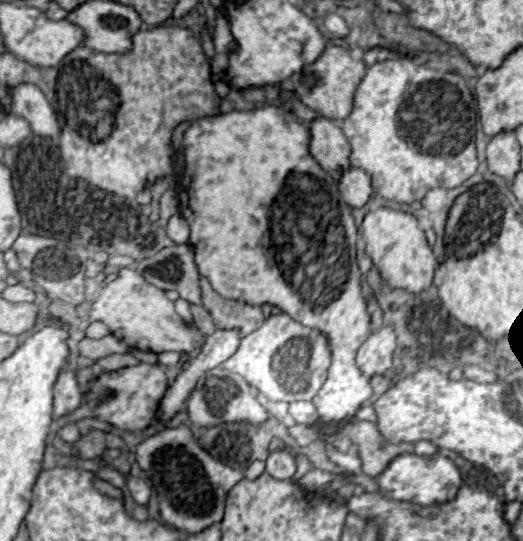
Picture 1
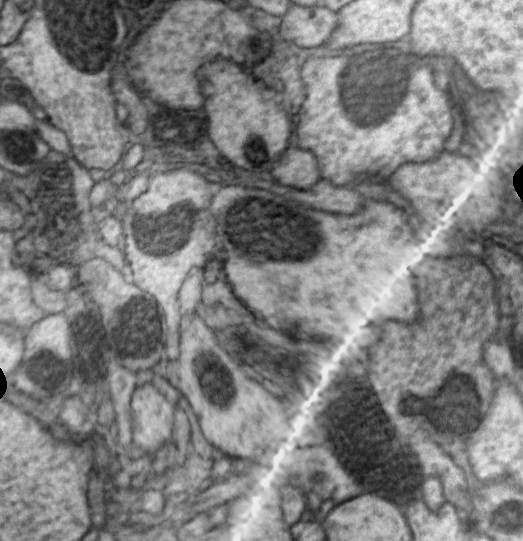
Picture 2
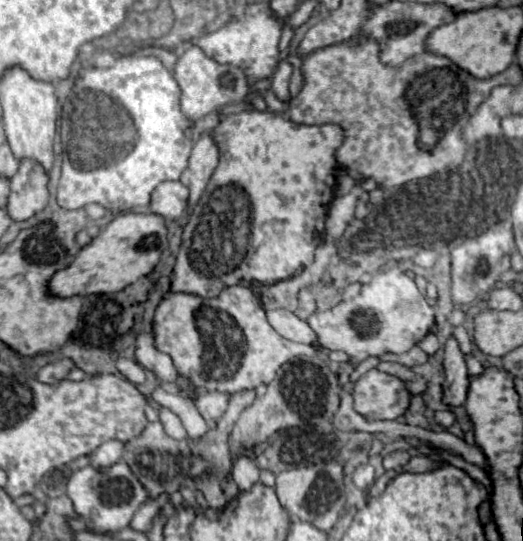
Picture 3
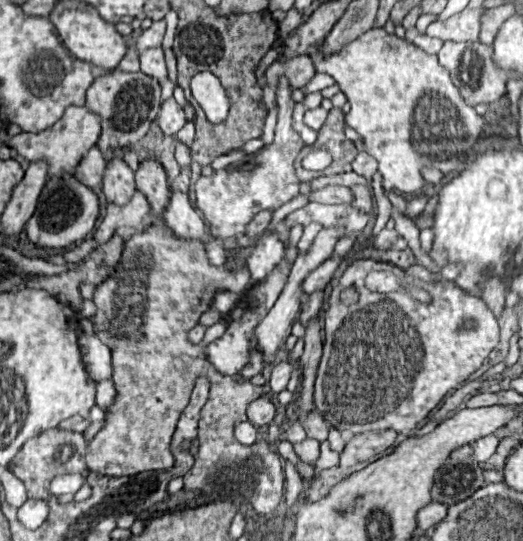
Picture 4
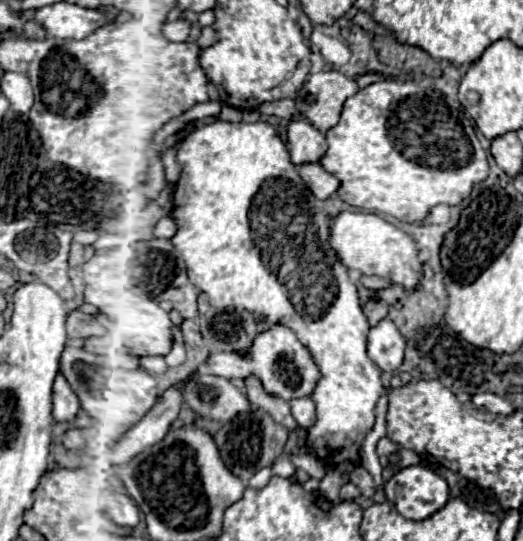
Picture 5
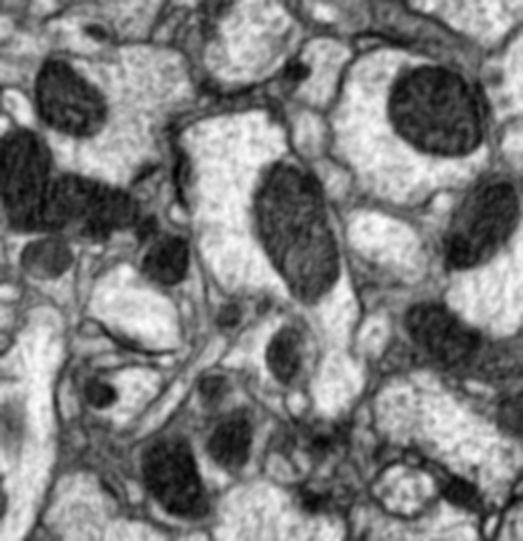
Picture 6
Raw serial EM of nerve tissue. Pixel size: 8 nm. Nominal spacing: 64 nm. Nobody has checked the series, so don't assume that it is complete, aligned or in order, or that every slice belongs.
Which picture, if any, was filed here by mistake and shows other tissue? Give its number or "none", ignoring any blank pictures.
4

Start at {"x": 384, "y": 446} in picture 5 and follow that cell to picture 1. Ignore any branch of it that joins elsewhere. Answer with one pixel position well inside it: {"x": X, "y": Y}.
{"x": 376, "y": 454}

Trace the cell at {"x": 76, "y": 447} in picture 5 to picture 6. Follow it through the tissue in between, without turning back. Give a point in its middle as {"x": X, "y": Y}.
{"x": 77, "y": 438}

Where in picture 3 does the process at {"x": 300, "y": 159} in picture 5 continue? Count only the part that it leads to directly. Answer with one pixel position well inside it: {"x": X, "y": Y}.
{"x": 205, "y": 155}

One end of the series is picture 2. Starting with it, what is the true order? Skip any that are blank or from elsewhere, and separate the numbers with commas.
2, 3, 1, 6, 5

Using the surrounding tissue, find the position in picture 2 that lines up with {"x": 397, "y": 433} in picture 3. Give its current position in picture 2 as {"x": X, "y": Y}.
{"x": 119, "y": 452}

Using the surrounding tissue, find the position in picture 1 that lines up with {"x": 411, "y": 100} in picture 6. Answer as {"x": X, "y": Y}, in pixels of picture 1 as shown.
{"x": 413, "y": 109}

